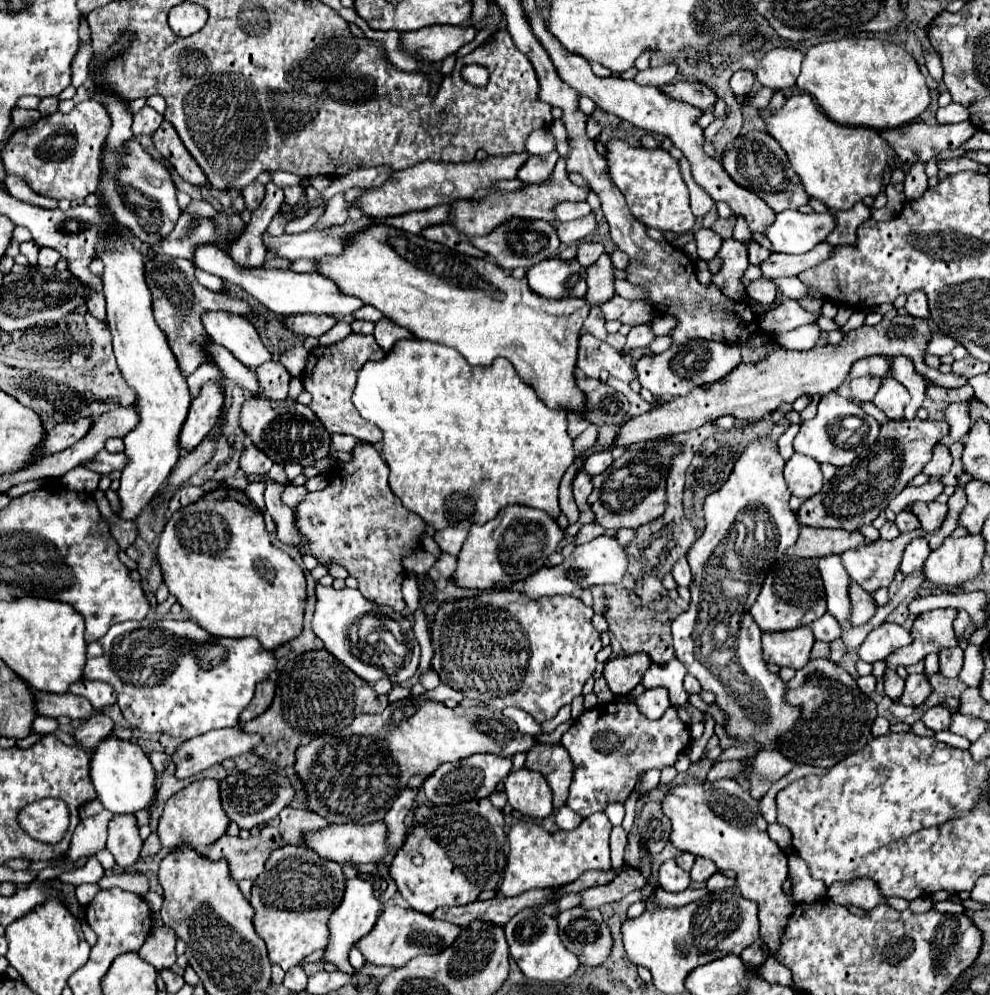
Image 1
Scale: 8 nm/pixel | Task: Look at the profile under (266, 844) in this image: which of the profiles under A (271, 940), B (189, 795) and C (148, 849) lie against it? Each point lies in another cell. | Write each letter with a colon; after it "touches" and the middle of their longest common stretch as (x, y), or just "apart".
A: touches (268, 860)
B: touches (216, 840)
C: apart

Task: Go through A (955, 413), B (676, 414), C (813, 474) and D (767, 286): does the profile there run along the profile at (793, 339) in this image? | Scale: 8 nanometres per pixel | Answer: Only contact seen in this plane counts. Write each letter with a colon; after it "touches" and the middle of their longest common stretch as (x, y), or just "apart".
A: apart
B: touches (799, 350)
C: apart
D: apart

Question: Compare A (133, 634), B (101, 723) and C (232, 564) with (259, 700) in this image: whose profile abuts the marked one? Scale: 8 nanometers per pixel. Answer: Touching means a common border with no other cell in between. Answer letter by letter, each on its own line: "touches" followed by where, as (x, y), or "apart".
A: touches (250, 700)
B: apart
C: apart

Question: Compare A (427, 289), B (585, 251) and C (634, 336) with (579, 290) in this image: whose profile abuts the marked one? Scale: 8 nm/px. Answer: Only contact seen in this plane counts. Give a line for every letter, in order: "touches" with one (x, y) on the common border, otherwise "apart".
A: touches (545, 297)
B: touches (580, 263)
C: apart

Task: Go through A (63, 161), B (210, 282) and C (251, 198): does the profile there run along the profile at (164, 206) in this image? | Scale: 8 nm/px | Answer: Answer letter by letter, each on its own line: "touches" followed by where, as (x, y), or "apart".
A: touches (101, 172)
B: apart
C: apart

